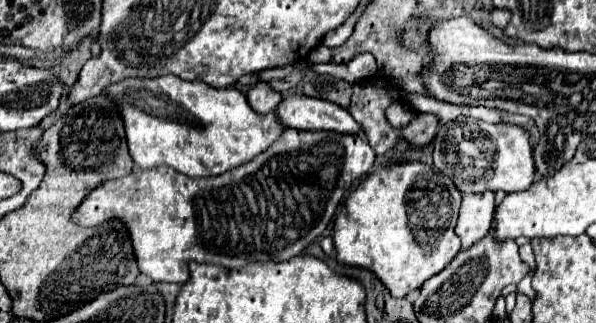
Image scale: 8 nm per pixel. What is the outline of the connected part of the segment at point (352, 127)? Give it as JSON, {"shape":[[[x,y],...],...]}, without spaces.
{"shape":[[[289,96],[277,108],[281,122],[295,130],[327,130],[339,134],[363,134],[361,126],[353,120],[353,116],[327,100],[309,98],[309,96]]]}

